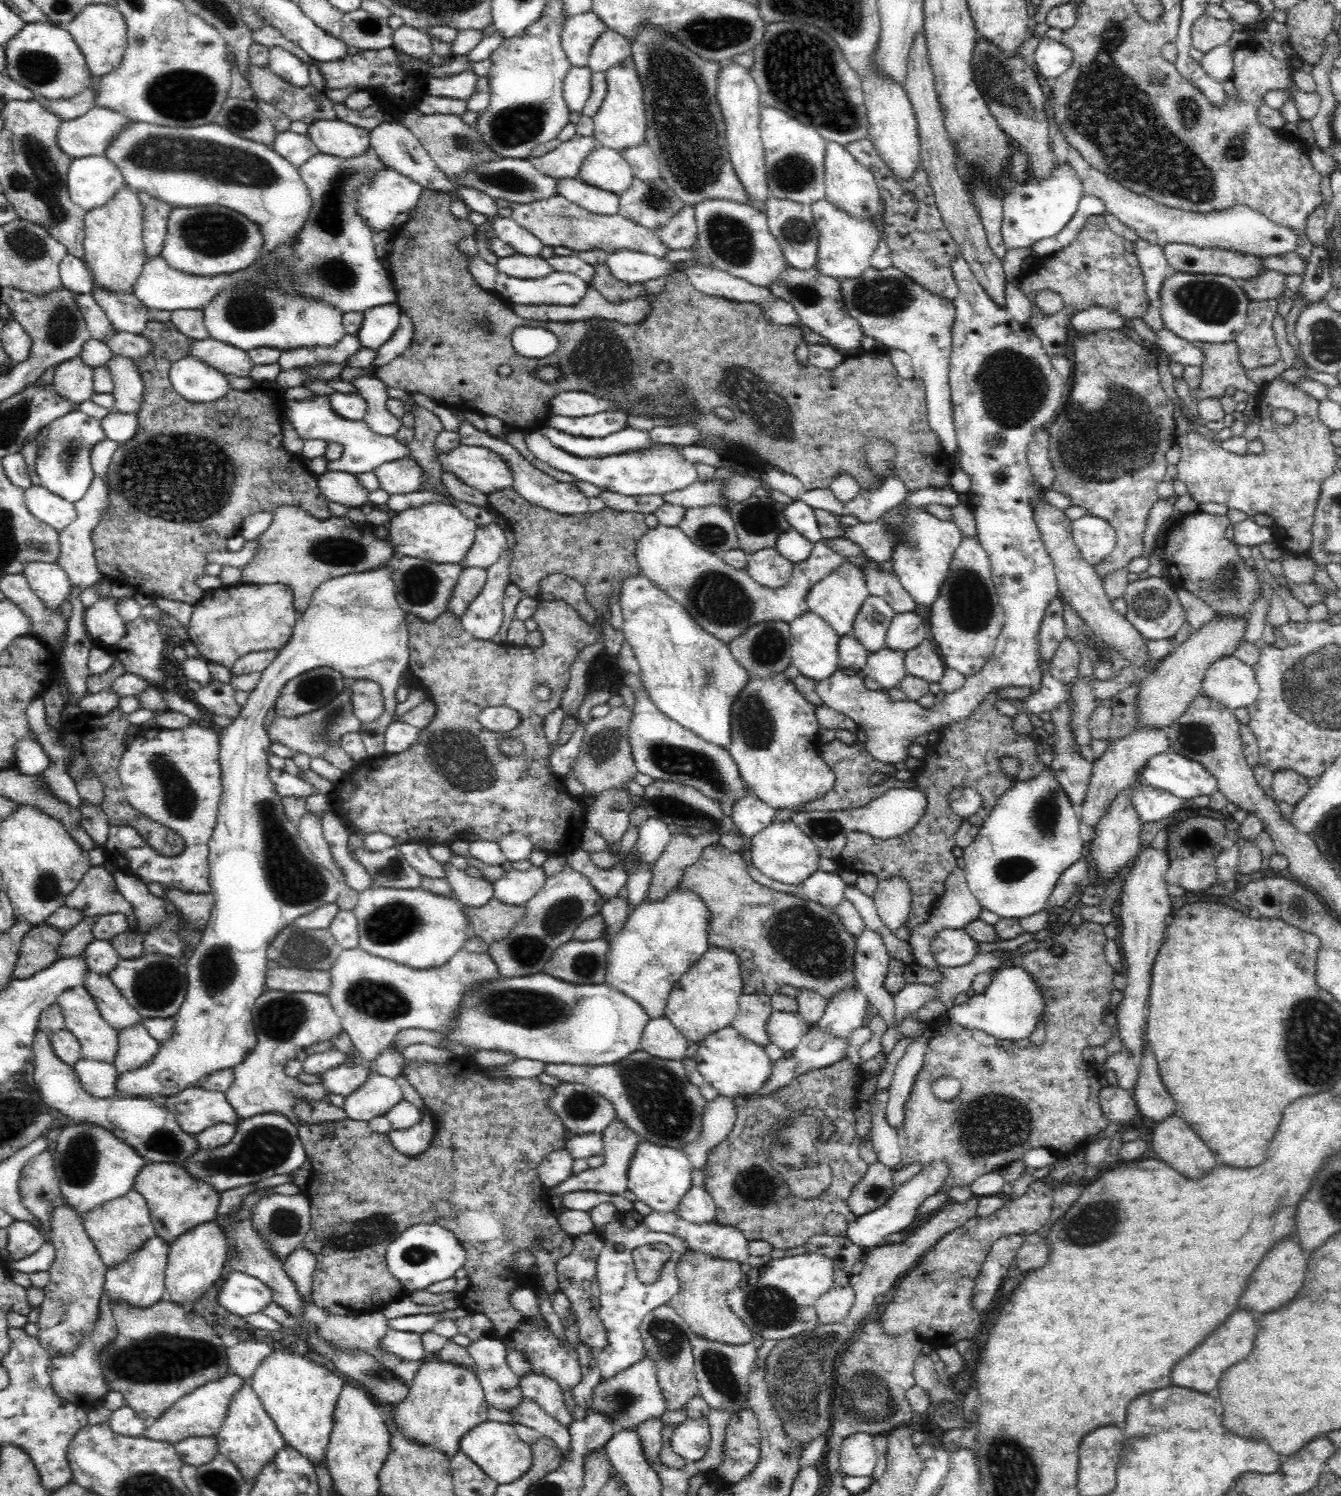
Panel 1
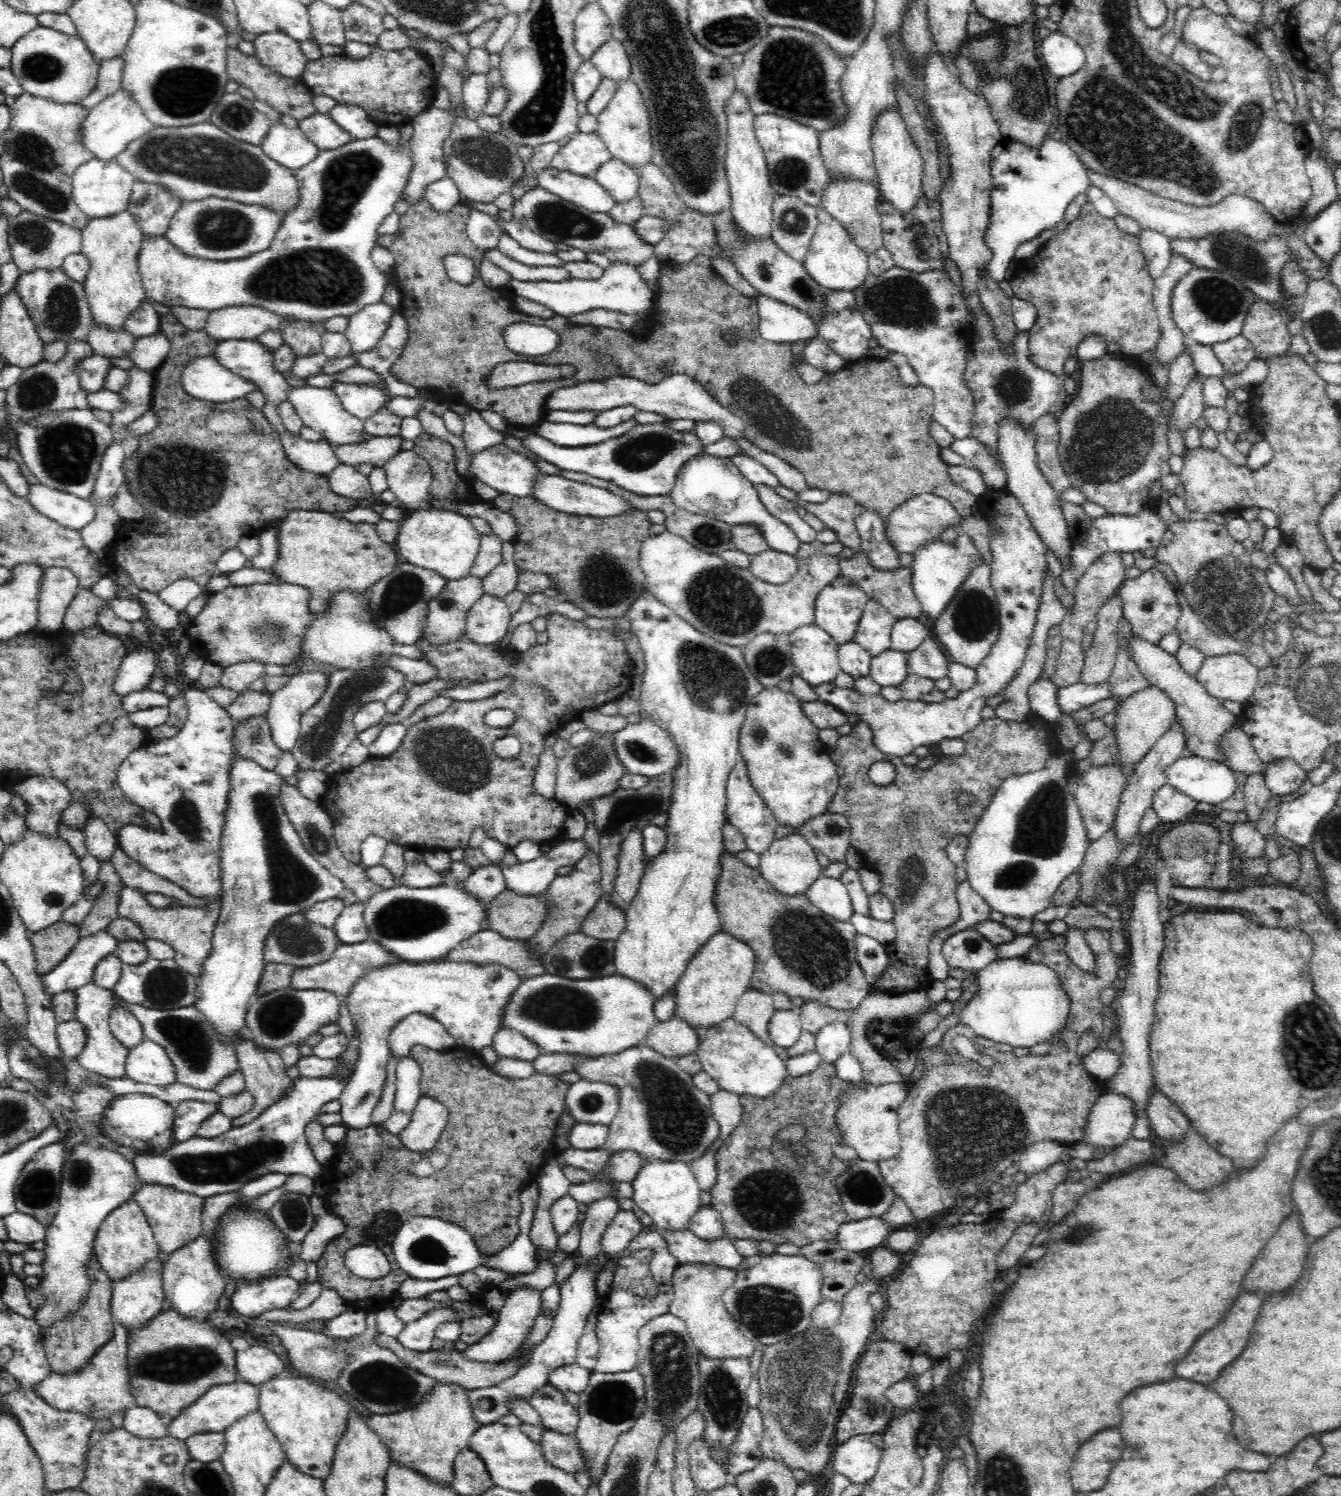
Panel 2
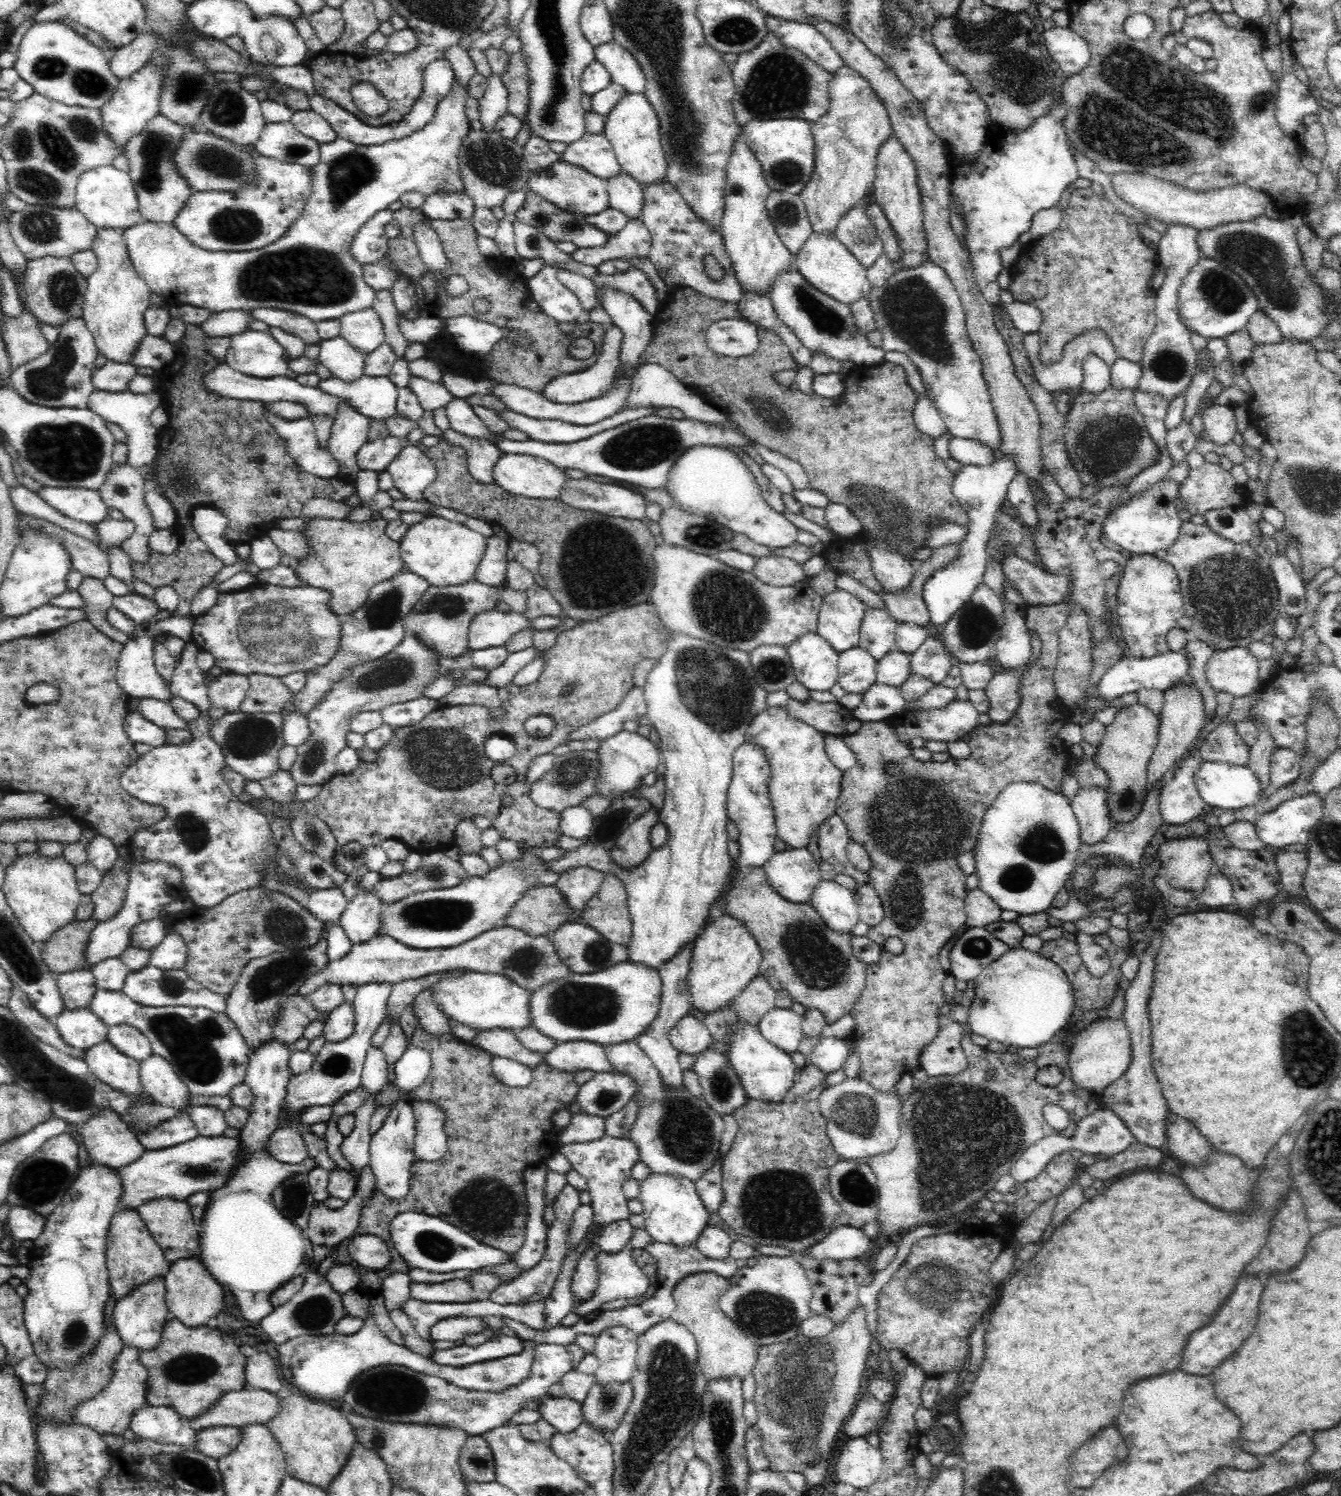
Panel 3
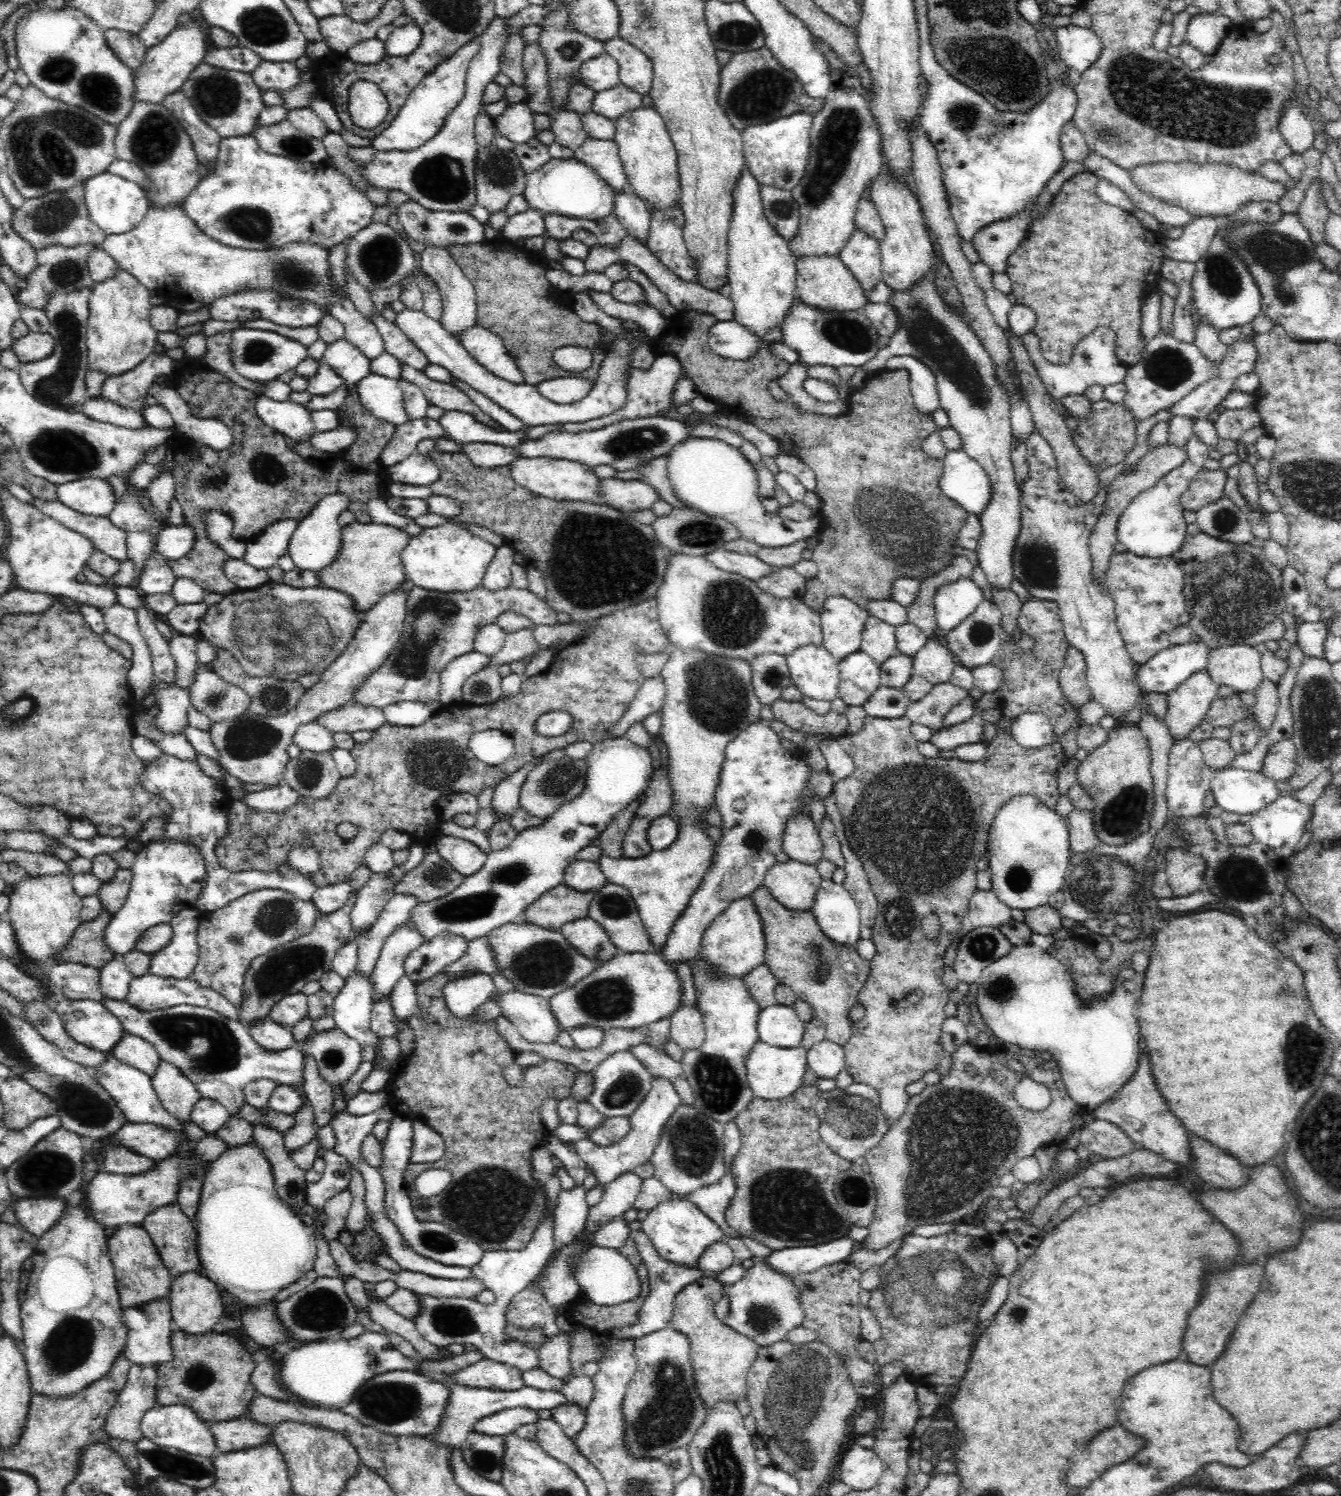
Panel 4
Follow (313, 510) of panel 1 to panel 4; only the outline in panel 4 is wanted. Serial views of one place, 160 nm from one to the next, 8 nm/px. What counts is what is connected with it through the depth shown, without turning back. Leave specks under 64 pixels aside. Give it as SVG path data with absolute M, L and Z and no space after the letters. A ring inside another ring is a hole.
M199 360L183 363L172 377L172 388L178 391L195 417L217 418L234 435L234 444L220 454L180 436L174 444L189 443L200 455L199 459L189 461L172 472L175 498L184 510L185 524L193 526L195 530L194 548L186 556L167 563L176 579L188 578L208 593L227 595L239 590L224 575L228 554L208 536L205 529L205 518L213 510L228 515L232 519L230 535L246 543L262 534L267 526L281 520L303 521L317 502L329 494L348 497L346 508L354 514L356 522L371 522L370 499L376 497L385 500L383 494L391 480L381 465L381 454L396 434L396 427L366 410L356 391L348 393L335 412L337 424L352 427L356 430L357 438L346 451L334 453L334 460L330 464L320 465L302 458L284 435L274 431L259 417L258 393L234 385L226 376L207 369Z

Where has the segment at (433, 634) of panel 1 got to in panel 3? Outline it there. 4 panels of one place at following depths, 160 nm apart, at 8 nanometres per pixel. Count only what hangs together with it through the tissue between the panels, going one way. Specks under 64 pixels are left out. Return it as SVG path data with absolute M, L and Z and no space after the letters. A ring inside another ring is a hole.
M644 602L642 604L637 604L636 606L631 606L630 608L626 609L616 609L613 611L606 611L600 618L596 618L593 621L584 621L578 622L576 628L572 627L569 629L565 629L564 632L560 632L560 636L556 638L556 646L554 648L549 648L542 652L542 658L544 659L544 672L540 675L540 678L533 682L532 684L527 684L526 686L516 686L515 684L508 685L507 687L499 689L499 697L500 697L500 715L495 716L493 712L490 712L488 708L482 705L456 705L456 706L440 706L436 708L436 710L428 713L420 722L413 724L412 726L405 726L402 728L394 728L392 730L392 736L390 736L388 740L388 744L380 750L376 750L376 760L374 761L364 761L362 760L358 765L358 768L352 772L352 774L348 775L336 775L334 778L330 779L329 782L322 784L322 791L318 797L315 797L313 800L309 802L301 803L301 802L294 802L288 805L280 805L280 803L274 803L270 798L260 798L260 800L256 799L257 806L255 807L255 811L258 811L259 814L263 814L265 818L268 820L268 814L271 814L271 818L277 818L277 820L284 820L287 824L291 825L292 820L296 820L298 816L300 816L303 812L313 816L314 818L318 819L322 824L326 824L330 831L332 831L335 840L337 841L333 860L334 860L334 867L338 869L338 871L342 872L342 874L348 875L351 872L356 871L357 869L364 869L364 856L360 854L359 856L345 856L344 852L342 852L342 847L348 842L358 842L360 846L362 846L362 850L364 851L366 848L370 846L379 846L385 841L389 841L390 839L403 841L408 847L409 850L413 854L424 854L429 853L432 851L444 851L448 846L454 844L454 838L456 837L456 827L459 821L465 821L466 819L470 819L476 815L482 815L488 818L488 820L492 823L492 827L501 833L502 838L510 839L510 841L516 842L518 847L521 850L527 850L528 848L532 848L532 846L536 846L537 848L552 848L557 847L557 843L561 838L561 831L559 828L559 821L561 818L561 814L554 810L544 810L541 807L536 806L534 804L532 798L530 797L530 790L531 786L525 783L526 774L528 770L528 766L530 761L532 761L537 756L541 754L548 754L551 753L557 746L563 745L564 743L568 744L570 742L570 734L574 729L581 727L582 725L588 724L592 722L595 718L614 710L621 702L624 700L625 696L635 687L633 678L634 666L637 662L640 662L642 658L646 658L647 656L660 656L665 651L664 645L664 637L660 636L659 628L662 627L663 624L657 615L656 609L654 605L650 602ZM540 714L547 714L551 716L556 721L556 728L544 738L534 738L527 733L525 729L525 722L531 716L538 716ZM493 735L500 735L514 741L514 746L516 747L516 752L505 760L503 764L509 764L514 768L516 771L516 781L509 786L496 784L494 780L491 778L491 770L496 766L498 763L490 760L485 755L485 750L482 749L482 746L485 744L486 738L493 736ZM509 795L513 798L513 802L511 806L505 806L503 802L501 802L501 798L506 797Z

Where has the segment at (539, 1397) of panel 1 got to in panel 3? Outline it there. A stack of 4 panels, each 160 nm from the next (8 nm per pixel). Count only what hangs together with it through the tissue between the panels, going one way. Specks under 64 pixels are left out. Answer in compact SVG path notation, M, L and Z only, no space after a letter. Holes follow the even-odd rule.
M569 1397L548 1398L539 1411L560 1434L574 1432L583 1421L582 1406Z

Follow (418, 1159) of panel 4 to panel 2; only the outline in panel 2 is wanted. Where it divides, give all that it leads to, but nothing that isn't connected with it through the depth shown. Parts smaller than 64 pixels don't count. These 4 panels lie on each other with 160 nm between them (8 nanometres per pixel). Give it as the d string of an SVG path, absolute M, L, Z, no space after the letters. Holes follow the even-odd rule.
M420 1097L414 1107L410 1124L399 1140L412 1152L428 1152L435 1147L449 1119L449 1109L430 1097Z

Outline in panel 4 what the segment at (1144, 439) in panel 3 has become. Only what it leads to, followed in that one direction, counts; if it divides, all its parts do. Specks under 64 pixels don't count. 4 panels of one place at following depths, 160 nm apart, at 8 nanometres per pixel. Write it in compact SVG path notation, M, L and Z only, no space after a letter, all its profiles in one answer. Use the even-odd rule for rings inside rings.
M1102 399L1091 403L1087 418L1079 420L1078 429L1071 432L1071 438L1082 456L1096 469L1102 470L1122 462L1126 454L1135 448L1136 422L1137 419L1124 403L1111 403Z

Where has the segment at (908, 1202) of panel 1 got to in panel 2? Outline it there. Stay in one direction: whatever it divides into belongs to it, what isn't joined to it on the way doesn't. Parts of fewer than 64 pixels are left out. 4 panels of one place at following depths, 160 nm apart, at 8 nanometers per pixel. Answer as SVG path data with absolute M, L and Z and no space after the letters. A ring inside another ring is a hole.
M880 1217L865 1218L861 1221L850 1221L840 1225L834 1241L842 1250L854 1251L856 1254L864 1250L882 1246L888 1236L889 1226Z

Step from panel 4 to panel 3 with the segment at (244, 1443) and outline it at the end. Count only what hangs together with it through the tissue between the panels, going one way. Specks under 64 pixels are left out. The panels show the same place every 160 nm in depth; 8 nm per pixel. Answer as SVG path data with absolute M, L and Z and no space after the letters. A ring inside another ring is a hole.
M214 1426L202 1429L197 1434L195 1449L218 1460L238 1446L242 1427Z

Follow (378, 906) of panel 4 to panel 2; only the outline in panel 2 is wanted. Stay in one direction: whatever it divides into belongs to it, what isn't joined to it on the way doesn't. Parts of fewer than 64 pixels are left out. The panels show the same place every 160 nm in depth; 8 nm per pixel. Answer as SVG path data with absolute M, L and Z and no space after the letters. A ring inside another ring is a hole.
M357 901L343 908L343 912L336 920L335 934L343 944L356 944L369 939L366 923L363 922L363 911L366 910L362 902Z

